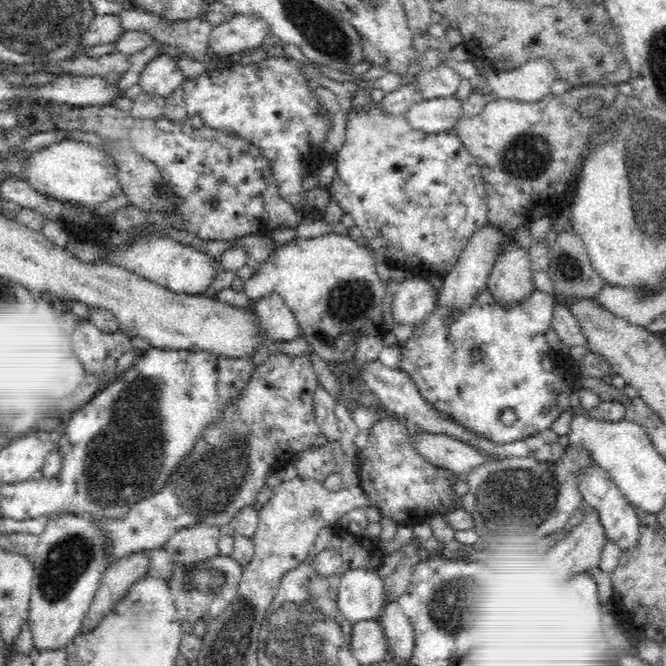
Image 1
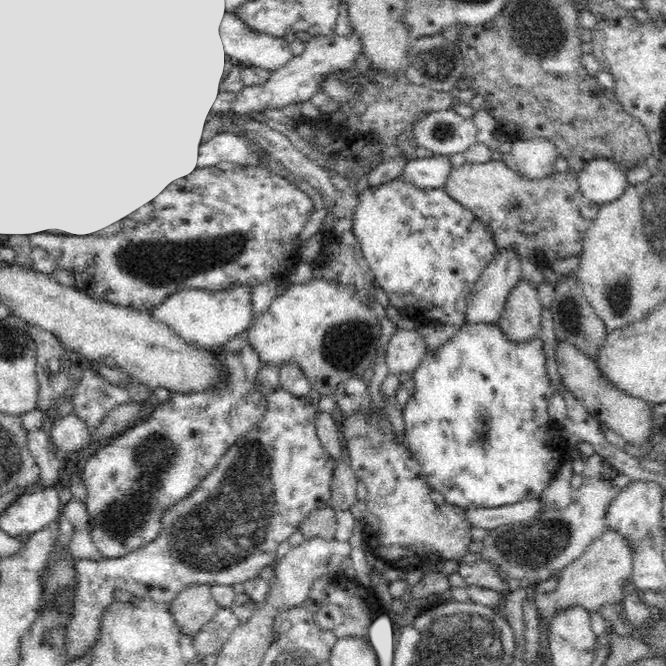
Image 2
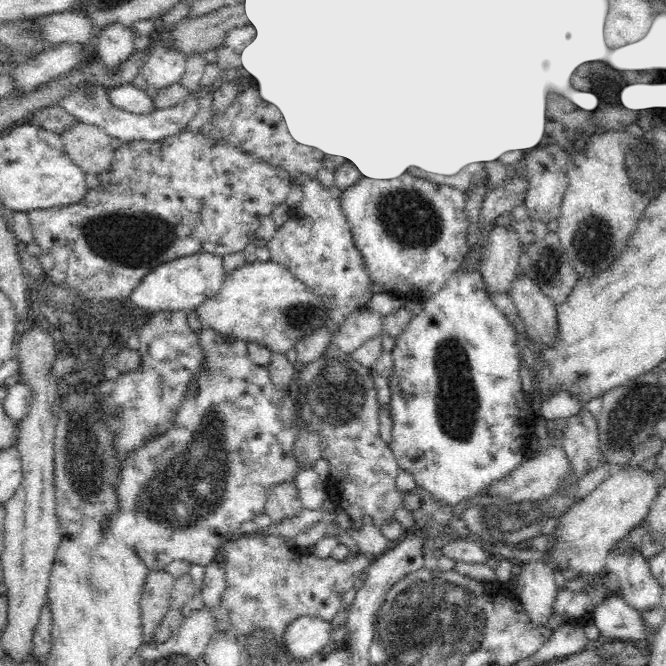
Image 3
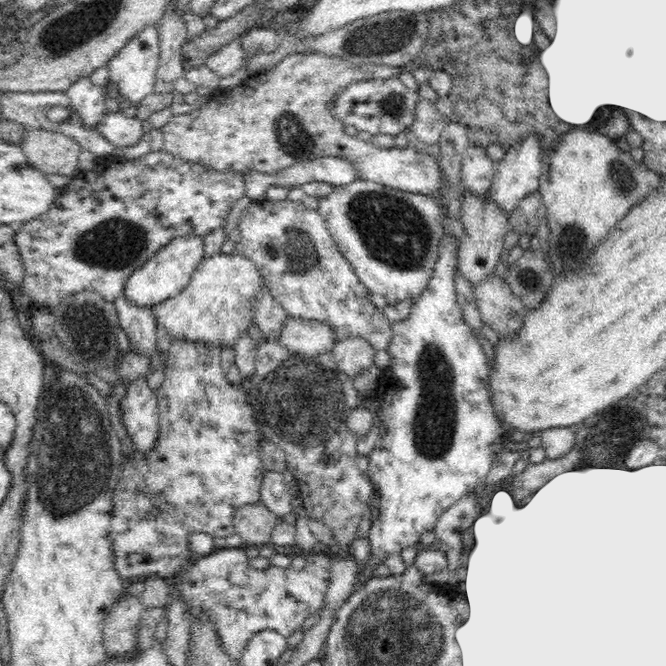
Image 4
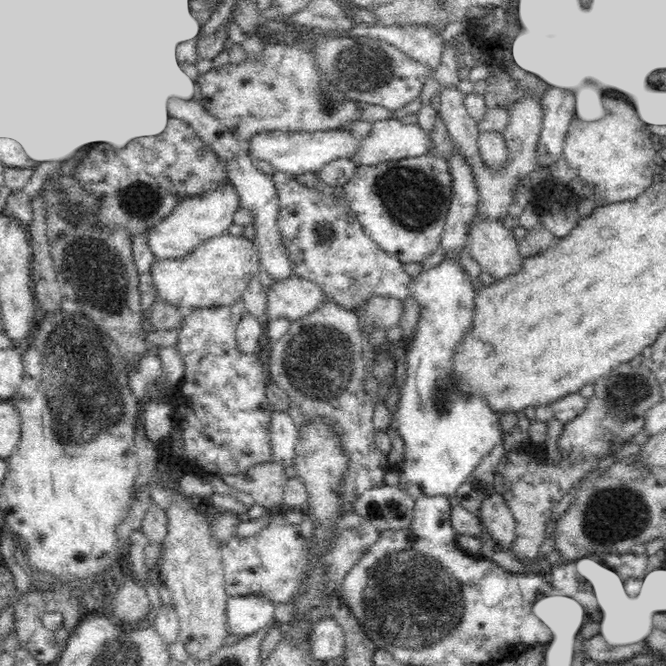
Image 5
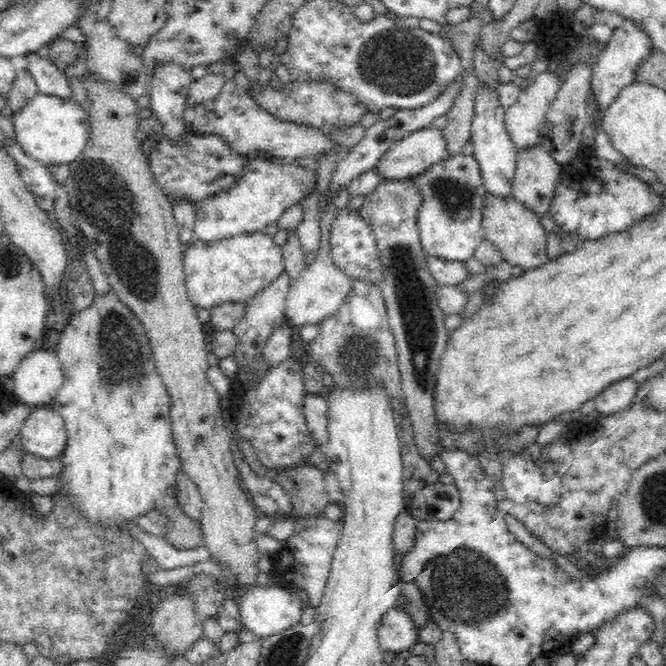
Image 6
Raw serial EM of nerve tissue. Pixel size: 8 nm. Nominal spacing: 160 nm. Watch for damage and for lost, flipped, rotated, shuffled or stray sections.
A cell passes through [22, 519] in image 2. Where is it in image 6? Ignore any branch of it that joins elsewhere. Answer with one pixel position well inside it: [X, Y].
[44, 434]

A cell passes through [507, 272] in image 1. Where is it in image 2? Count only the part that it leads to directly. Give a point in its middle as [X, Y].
[522, 322]

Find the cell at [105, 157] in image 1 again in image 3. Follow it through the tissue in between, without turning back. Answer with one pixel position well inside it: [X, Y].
[32, 172]

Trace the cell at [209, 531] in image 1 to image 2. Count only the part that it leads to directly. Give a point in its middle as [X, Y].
[195, 605]

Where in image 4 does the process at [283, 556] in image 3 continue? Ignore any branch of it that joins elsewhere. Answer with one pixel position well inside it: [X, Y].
[224, 587]

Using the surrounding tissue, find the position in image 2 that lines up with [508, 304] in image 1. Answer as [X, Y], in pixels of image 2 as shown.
[512, 367]

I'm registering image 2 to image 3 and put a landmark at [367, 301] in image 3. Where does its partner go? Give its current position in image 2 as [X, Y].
[391, 319]

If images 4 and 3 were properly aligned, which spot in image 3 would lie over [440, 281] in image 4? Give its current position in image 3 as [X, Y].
[460, 259]

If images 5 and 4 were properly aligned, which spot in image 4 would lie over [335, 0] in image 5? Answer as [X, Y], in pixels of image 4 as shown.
[295, 38]

